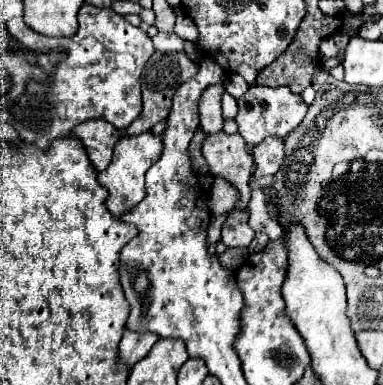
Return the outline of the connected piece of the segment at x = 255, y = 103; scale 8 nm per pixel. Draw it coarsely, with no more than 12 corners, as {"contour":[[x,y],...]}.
{"contour":[[250,86],[238,100],[238,132],[252,148],[286,138],[306,116],[290,88]]}

